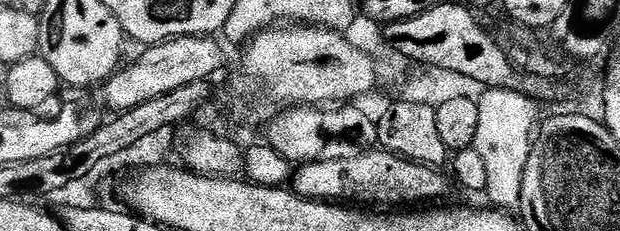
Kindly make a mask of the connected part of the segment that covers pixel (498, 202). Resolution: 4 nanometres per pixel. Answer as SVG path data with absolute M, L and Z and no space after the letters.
M492 87L482 92L477 102L477 137L475 148L485 161L489 185L485 192L490 206L495 209L515 209L521 201L521 183L525 181L525 165L529 161L531 144L540 122L536 100L513 89Z

